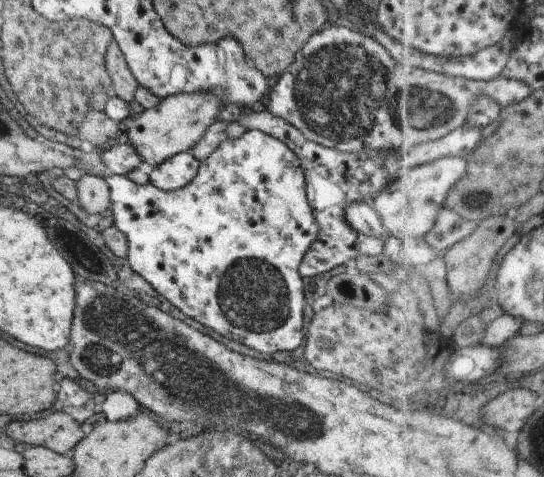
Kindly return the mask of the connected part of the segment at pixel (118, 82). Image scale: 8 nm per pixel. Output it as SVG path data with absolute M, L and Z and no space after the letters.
M115 39L109 43L106 50L106 69L112 80L114 96L125 99L128 103L134 100L133 96L139 84L130 71L125 55Z

